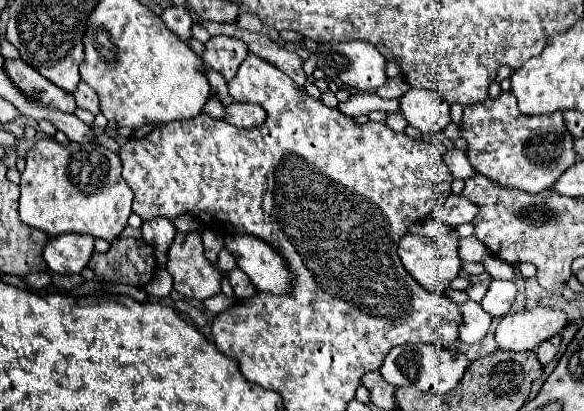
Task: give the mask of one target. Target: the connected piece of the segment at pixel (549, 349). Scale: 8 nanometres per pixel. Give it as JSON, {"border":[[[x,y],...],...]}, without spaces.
{"border":[[[554,336],[554,338],[548,338],[548,340],[544,340],[538,348],[536,348],[536,356],[538,356],[538,362],[542,364],[542,366],[546,366],[552,358],[554,358],[554,354],[558,352],[558,346],[560,346],[560,336]]]}

